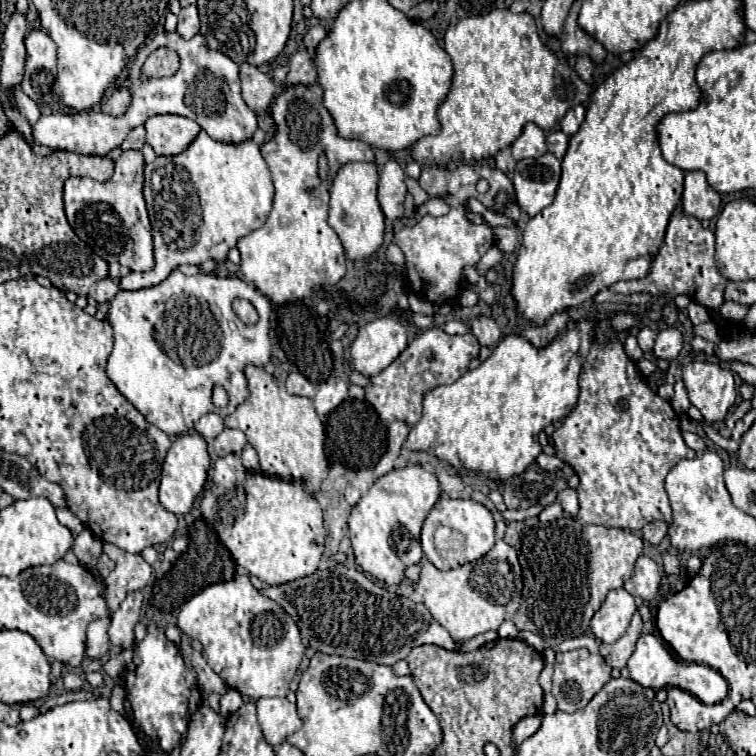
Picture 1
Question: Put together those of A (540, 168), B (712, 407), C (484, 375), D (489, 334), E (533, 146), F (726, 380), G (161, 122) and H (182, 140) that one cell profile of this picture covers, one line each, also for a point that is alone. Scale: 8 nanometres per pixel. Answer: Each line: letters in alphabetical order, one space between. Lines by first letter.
A
B F
C
D
E
G H

